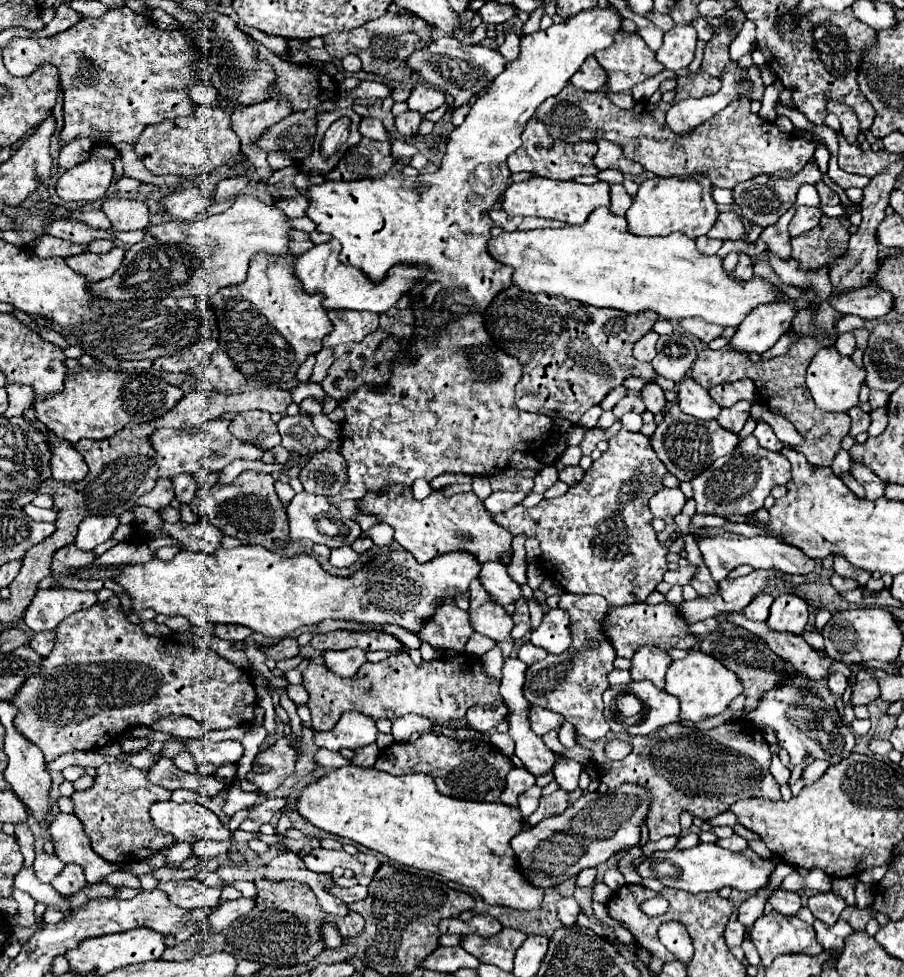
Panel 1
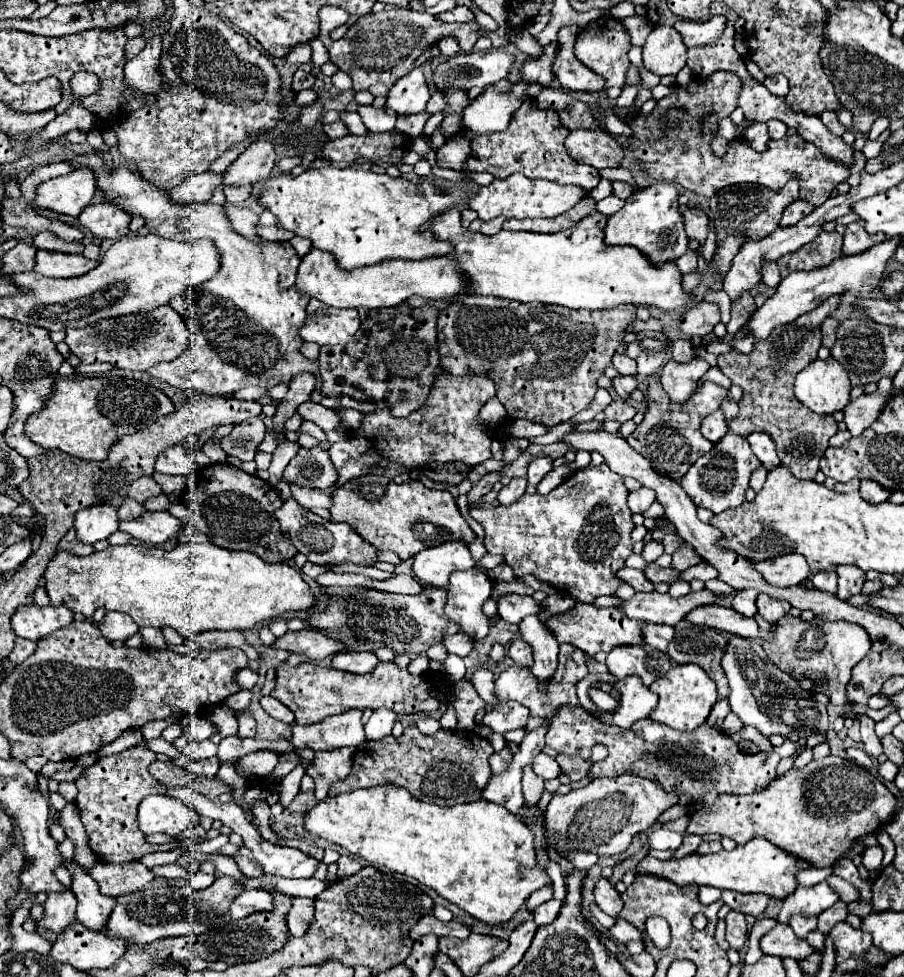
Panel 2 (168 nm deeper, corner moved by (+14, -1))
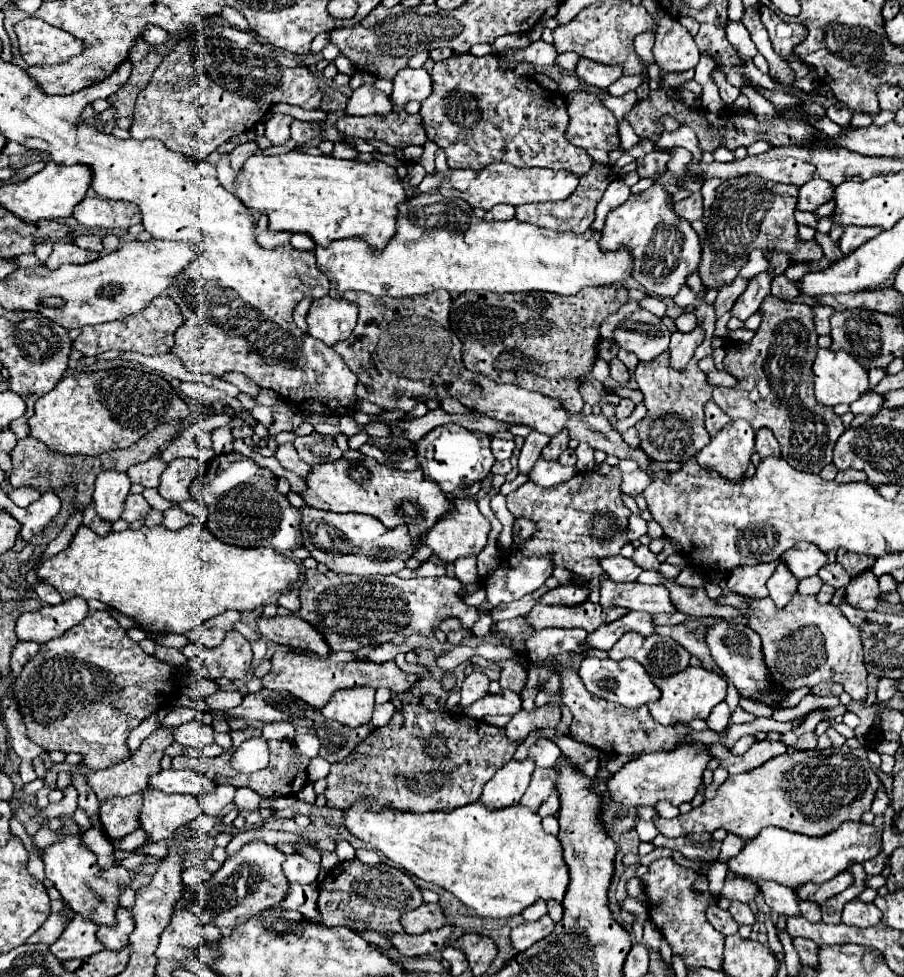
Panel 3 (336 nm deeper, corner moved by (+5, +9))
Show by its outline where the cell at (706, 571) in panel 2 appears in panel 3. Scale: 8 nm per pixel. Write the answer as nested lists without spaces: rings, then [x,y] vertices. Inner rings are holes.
[[[755,564],[755,566],[747,566],[747,568],[733,568],[729,572],[729,580],[727,580],[727,588],[733,594],[743,594],[749,598],[765,598],[767,588],[765,582],[771,578],[771,574],[775,572],[777,564]]]

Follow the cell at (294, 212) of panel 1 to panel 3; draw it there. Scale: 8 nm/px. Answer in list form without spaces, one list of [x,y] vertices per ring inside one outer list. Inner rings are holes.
[[[261,220],[259,234],[257,234],[257,242],[261,242],[261,246],[265,246],[265,248],[283,246],[283,244],[289,244],[289,240],[291,240],[289,232],[271,232],[265,224],[265,220]]]

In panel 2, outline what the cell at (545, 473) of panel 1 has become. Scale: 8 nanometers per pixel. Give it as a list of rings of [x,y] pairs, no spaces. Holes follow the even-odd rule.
[[[542,456],[542,458],[536,458],[530,462],[528,466],[528,484],[530,486],[538,486],[538,482],[552,470],[552,458],[548,456]]]

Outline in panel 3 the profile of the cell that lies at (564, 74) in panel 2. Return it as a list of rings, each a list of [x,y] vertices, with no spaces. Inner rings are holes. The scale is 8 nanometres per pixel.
[[[583,56],[579,58],[579,62],[575,66],[575,74],[585,84],[591,84],[591,86],[597,86],[597,88],[609,88],[621,76],[621,70],[623,68],[619,68],[619,66],[605,66],[605,64],[587,60]]]

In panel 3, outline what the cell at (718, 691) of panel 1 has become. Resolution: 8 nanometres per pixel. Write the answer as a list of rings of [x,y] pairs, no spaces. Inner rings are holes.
[[[685,668],[679,674],[673,676],[665,676],[665,678],[653,678],[653,682],[661,688],[661,698],[655,704],[649,704],[651,716],[663,724],[675,724],[675,722],[691,722],[695,718],[699,720],[707,720],[707,716],[711,714],[713,706],[717,706],[719,702],[725,700],[727,696],[727,680],[715,672],[709,672],[705,668]]]

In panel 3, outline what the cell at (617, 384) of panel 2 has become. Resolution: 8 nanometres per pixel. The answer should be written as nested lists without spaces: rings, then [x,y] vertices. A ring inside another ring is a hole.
[[[617,358],[611,360],[611,378],[619,384],[619,386],[625,386],[629,384],[629,378],[631,378],[631,372],[627,370],[627,366],[623,362],[619,362]]]

